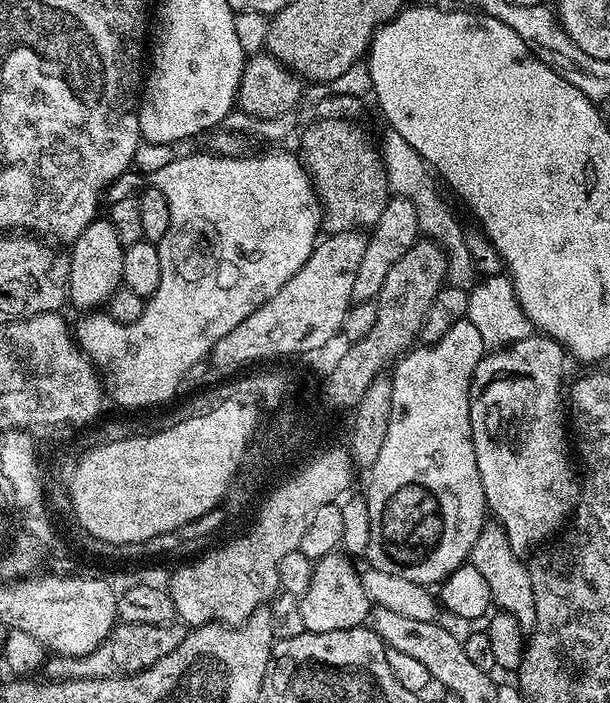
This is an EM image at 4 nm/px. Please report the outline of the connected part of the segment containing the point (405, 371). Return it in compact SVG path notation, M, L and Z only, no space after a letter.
M467 318L454 322L437 344L413 347L395 361L390 372L392 409L386 442L368 476L370 538L366 560L371 567L398 574L406 582L439 585L472 555L474 542L486 523L486 505L470 426L470 386L486 347L477 327Z

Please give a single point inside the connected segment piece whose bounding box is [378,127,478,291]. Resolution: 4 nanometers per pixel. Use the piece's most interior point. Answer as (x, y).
(408, 176)

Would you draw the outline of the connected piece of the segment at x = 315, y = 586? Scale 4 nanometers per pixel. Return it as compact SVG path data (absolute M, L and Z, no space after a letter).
M339 551L313 563L309 588L299 597L306 632L350 630L361 627L369 619L370 601L360 581L360 572L351 563L353 561Z

